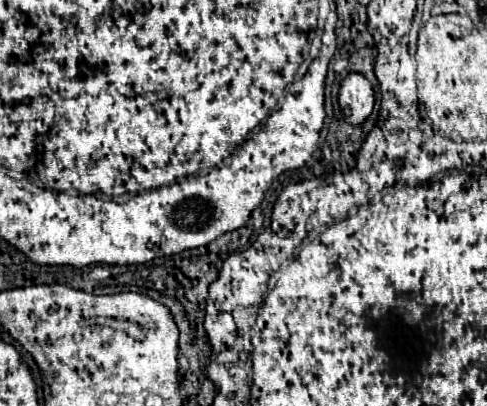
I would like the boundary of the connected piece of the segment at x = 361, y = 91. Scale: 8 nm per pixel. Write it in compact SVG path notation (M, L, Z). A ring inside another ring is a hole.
M349 73L339 87L339 107L343 111L343 119L351 125L361 125L373 111L373 89L371 83L359 75Z

